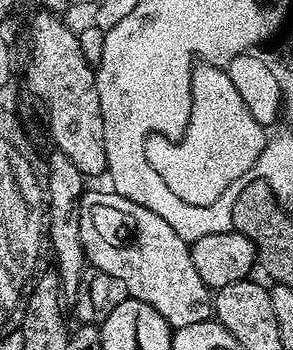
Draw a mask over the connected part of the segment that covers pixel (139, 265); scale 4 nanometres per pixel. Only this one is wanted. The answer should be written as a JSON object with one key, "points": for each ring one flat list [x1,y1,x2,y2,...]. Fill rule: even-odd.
{"points":[[114,190,90,191,82,196,78,206,81,245,84,247,86,262,112,277,117,277,117,281,125,285,130,298,145,301,145,305,153,305,153,309,157,309,157,313,165,317,172,329,208,322,213,315,213,295,205,281,197,277,188,240,180,237,177,229,169,225,169,221,157,217,157,213,137,205]]}

